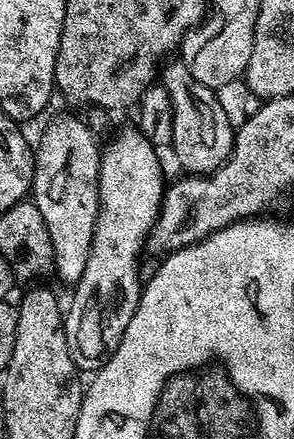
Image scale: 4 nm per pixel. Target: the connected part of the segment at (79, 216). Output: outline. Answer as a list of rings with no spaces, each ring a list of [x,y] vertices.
[[[56,116],[44,128],[40,145],[34,148],[30,199],[42,213],[42,222],[50,230],[54,246],[55,275],[75,282],[82,278],[90,258],[90,246],[100,209],[100,154],[96,136],[72,116]]]

